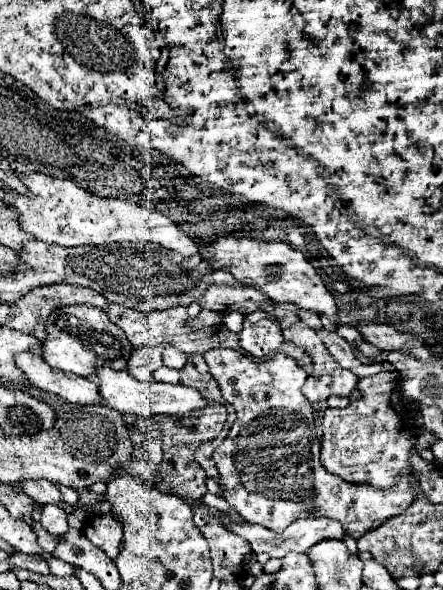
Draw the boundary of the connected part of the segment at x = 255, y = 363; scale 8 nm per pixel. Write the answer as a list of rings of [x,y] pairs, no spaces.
[[[212,350],[206,356],[210,374],[218,380],[222,398],[230,402],[236,410],[236,420],[228,432],[228,438],[216,448],[214,462],[220,472],[220,486],[226,490],[224,498],[230,506],[250,524],[262,524],[276,532],[282,532],[294,518],[334,518],[352,538],[362,538],[376,522],[388,520],[388,510],[384,500],[390,500],[390,518],[400,514],[410,506],[414,492],[408,486],[408,474],[400,478],[396,488],[388,492],[380,492],[372,486],[356,486],[348,484],[342,478],[328,474],[320,464],[320,440],[316,436],[314,426],[314,410],[312,404],[302,394],[302,386],[306,382],[306,372],[294,362],[294,358],[276,354],[270,360],[252,360],[236,350]]]

